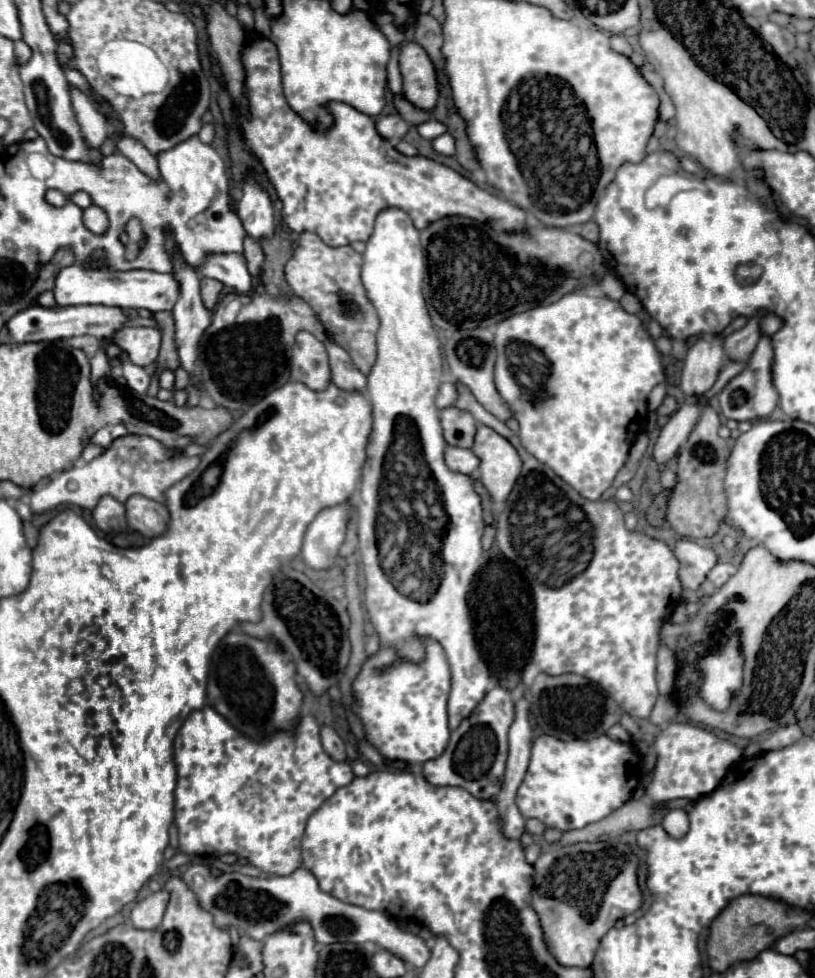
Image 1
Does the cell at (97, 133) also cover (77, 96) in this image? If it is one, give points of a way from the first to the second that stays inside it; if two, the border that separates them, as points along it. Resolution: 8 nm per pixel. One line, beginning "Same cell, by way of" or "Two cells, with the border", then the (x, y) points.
Same cell, by way of (86, 115)

